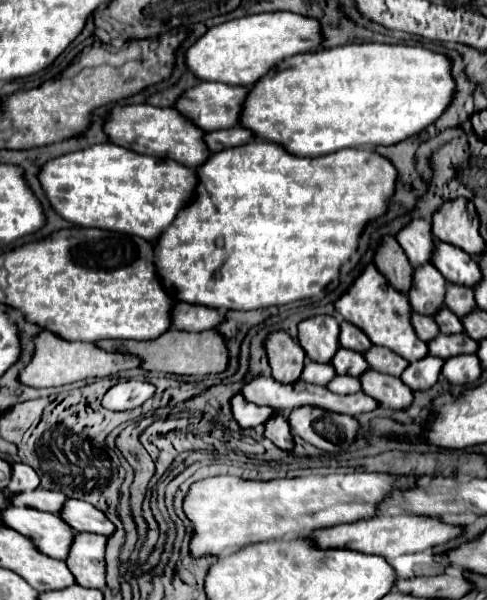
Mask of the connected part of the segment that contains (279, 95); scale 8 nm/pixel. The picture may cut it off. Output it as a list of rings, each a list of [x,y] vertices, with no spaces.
[[[351,43],[333,49],[319,49],[315,53],[293,55],[281,61],[259,79],[243,105],[241,125],[253,129],[261,139],[283,145],[287,151],[301,157],[319,157],[345,147],[365,145],[395,145],[425,131],[451,105],[457,83],[453,77],[453,61],[425,47],[409,45],[381,45],[381,43]]]

